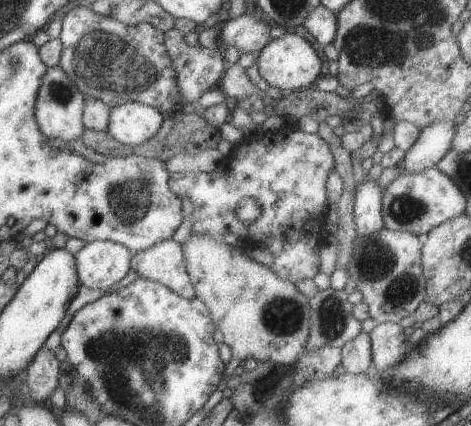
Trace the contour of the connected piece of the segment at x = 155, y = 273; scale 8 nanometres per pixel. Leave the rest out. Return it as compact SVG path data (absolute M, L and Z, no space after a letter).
M171 238L155 242L154 245L146 248L145 251L132 253L129 270L136 273L138 277L154 282L158 281L182 298L191 299L196 297L192 283L188 278L188 274L186 274L181 244Z

